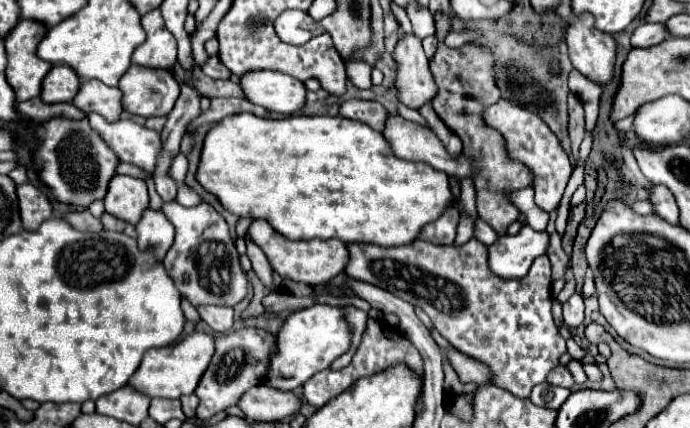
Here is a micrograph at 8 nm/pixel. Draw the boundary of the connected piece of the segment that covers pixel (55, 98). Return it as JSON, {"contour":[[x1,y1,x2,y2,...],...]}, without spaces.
{"contour":[[53,66,43,80,41,100,45,102,71,102,79,90,79,80,73,68]]}

